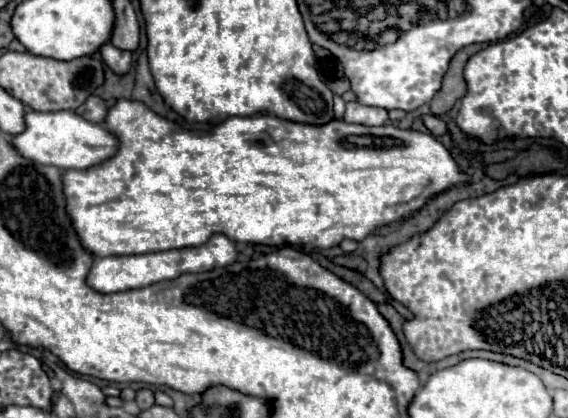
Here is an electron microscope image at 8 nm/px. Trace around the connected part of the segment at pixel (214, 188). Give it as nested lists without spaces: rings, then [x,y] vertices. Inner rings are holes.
[[[116,101],[106,117],[104,127],[114,133],[118,141],[118,149],[114,157],[108,161],[102,161],[100,165],[94,165],[92,169],[68,169],[64,171],[64,199],[68,217],[72,217],[72,227],[76,229],[76,235],[80,237],[80,245],[94,255],[94,257],[110,257],[110,255],[138,255],[138,253],[152,253],[152,251],[168,251],[168,249],[182,249],[182,247],[198,247],[204,245],[214,233],[222,233],[232,241],[240,243],[262,243],[262,245],[314,245],[320,249],[328,249],[338,245],[342,239],[354,239],[362,241],[366,235],[370,235],[376,227],[388,225],[392,221],[402,219],[408,211],[422,209],[430,195],[442,193],[458,183],[468,181],[468,175],[464,175],[456,161],[450,157],[446,147],[436,141],[436,137],[420,131],[404,131],[394,125],[380,125],[380,127],[368,127],[368,125],[352,125],[342,119],[334,119],[322,127],[314,125],[302,125],[286,119],[278,119],[274,115],[258,115],[258,117],[228,117],[224,123],[208,129],[208,131],[186,131],[178,127],[176,123],[152,113],[144,103],[140,101]]]

